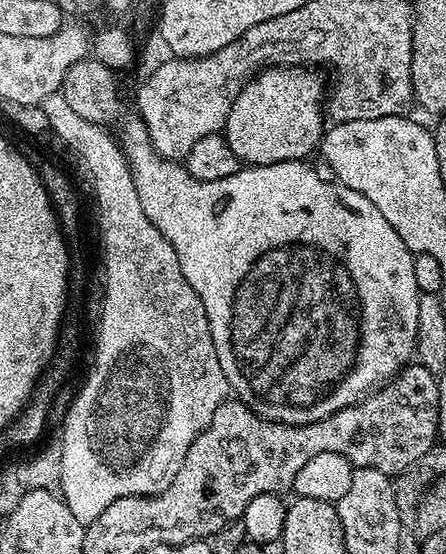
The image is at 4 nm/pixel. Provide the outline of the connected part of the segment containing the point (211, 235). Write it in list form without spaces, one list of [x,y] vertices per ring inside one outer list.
[[[86,58],[75,62],[65,72],[65,77],[61,83],[60,92],[63,98],[67,98],[68,104],[75,110],[75,114],[79,114],[82,118],[87,118],[87,122],[92,124],[100,124],[102,126],[110,126],[109,124],[117,124],[117,132],[115,131],[115,139],[121,147],[121,153],[125,155],[125,161],[129,163],[129,169],[133,175],[135,182],[135,194],[139,194],[139,206],[143,206],[143,214],[147,214],[147,218],[151,218],[151,226],[155,226],[155,230],[159,230],[159,234],[163,234],[163,238],[167,238],[167,242],[171,242],[171,246],[175,248],[175,254],[179,258],[179,270],[183,270],[183,278],[187,278],[187,282],[191,286],[191,290],[195,290],[195,294],[199,294],[199,302],[203,302],[203,310],[207,310],[207,322],[211,326],[211,342],[215,342],[215,358],[219,358],[219,366],[223,366],[223,374],[227,378],[232,395],[236,399],[246,404],[256,416],[260,416],[262,420],[274,420],[280,424],[314,424],[328,416],[334,416],[339,410],[343,410],[347,406],[357,403],[363,399],[366,394],[380,389],[382,384],[388,384],[406,364],[414,359],[417,351],[417,326],[418,326],[418,308],[419,293],[415,286],[415,272],[413,270],[414,253],[410,252],[409,247],[403,242],[403,238],[399,238],[399,234],[395,234],[395,229],[391,227],[391,222],[387,222],[387,218],[383,218],[383,214],[379,214],[379,210],[375,210],[375,206],[371,206],[371,202],[367,202],[367,198],[363,198],[363,194],[355,194],[355,190],[351,190],[347,186],[338,184],[333,180],[320,180],[317,177],[316,167],[310,166],[305,160],[288,160],[287,162],[279,162],[278,164],[255,164],[252,166],[243,166],[235,174],[231,174],[231,178],[219,178],[215,182],[207,182],[200,180],[191,175],[185,168],[184,163],[175,160],[164,160],[155,149],[151,138],[147,134],[147,126],[141,121],[141,117],[136,111],[129,110],[125,112],[125,108],[121,105],[121,96],[117,93],[117,80],[114,69],[103,66],[103,62],[92,58]]]

